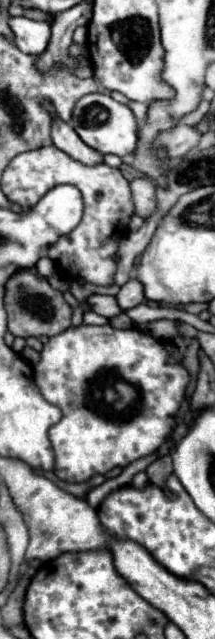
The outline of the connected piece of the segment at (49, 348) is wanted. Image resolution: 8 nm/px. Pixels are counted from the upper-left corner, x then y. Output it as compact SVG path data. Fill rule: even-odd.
M110 324L70 326L44 344L42 358L34 366L34 382L44 400L62 410L60 422L48 432L56 456L54 472L60 480L86 482L116 466L124 468L130 462L156 452L164 444L172 434L176 424L174 418L180 404L186 400L190 382L184 364L172 364L168 362L168 356L168 344L152 338L148 332L138 328L120 330ZM112 374L130 384L138 392L138 400L128 408L112 406L112 414L100 414L96 390L108 386L108 376Z

